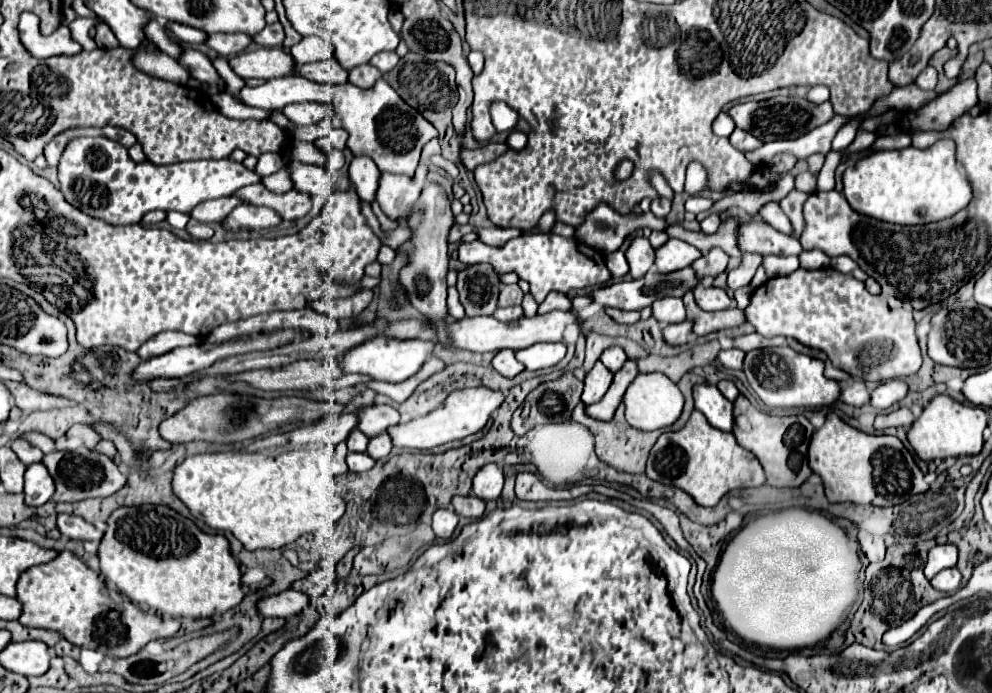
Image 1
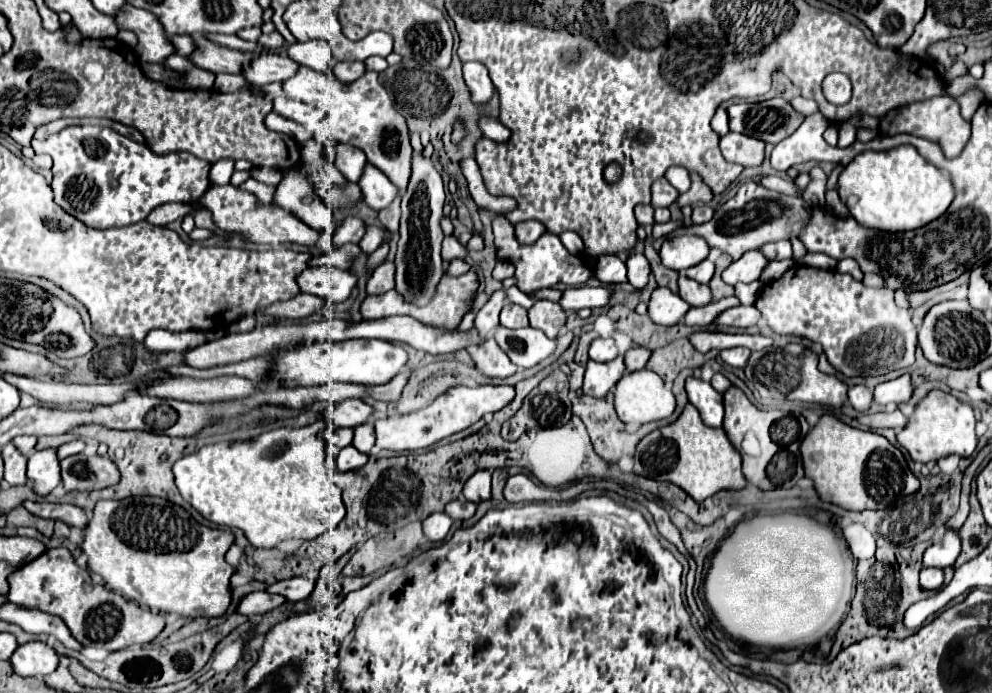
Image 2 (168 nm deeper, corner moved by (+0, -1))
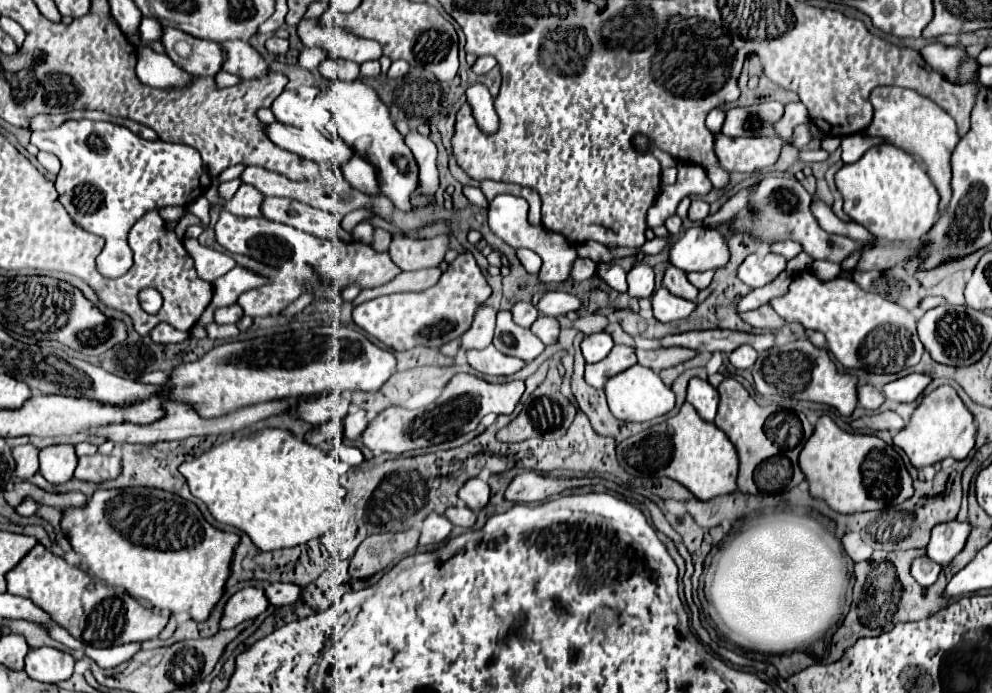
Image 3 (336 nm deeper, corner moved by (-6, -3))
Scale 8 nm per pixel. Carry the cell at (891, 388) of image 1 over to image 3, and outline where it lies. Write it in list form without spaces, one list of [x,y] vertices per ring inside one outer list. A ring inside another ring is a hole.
[[[911,373],[907,377],[901,377],[893,383],[887,383],[883,387],[883,393],[889,401],[899,401],[899,403],[911,403],[915,401],[923,389],[931,383],[931,377],[929,375],[921,375],[921,373]]]

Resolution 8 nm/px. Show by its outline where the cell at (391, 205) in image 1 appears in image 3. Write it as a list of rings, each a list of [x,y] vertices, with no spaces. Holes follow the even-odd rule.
[[[355,155],[351,157],[351,161],[347,161],[347,165],[335,165],[343,177],[347,177],[349,185],[355,185],[355,189],[367,193],[367,195],[377,195],[379,193],[379,181],[377,181],[377,173],[373,169],[371,163],[367,163],[363,157]]]

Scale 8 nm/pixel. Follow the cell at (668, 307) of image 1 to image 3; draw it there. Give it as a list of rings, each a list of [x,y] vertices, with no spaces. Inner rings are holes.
[[[665,287],[657,289],[651,297],[653,303],[653,315],[657,321],[661,323],[669,323],[669,321],[677,321],[677,319],[685,319],[691,315],[691,311],[695,309],[693,301],[681,299],[671,295]]]

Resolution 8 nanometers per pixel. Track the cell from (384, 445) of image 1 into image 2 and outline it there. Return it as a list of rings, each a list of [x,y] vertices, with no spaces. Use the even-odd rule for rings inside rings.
[[[365,423],[361,427],[355,429],[355,439],[353,439],[353,445],[363,451],[363,453],[371,453],[373,445],[375,445],[375,431],[373,431],[373,423]]]

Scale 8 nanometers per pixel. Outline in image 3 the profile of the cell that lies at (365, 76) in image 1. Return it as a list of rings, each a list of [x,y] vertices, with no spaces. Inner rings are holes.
[[[325,59],[315,71],[329,81],[355,81],[359,77],[359,65],[345,59]]]

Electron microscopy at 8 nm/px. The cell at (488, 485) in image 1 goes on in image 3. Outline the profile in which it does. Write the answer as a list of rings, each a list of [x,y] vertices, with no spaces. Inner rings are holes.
[[[469,479],[461,489],[459,489],[459,499],[471,509],[471,511],[481,511],[489,503],[489,485],[481,479]]]

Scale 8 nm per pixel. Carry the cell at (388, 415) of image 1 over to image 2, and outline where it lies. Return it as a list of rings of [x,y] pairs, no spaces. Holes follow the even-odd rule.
[[[345,399],[345,401],[327,409],[327,419],[335,427],[355,429],[361,423],[367,423],[373,413],[375,413],[375,409],[361,399]]]

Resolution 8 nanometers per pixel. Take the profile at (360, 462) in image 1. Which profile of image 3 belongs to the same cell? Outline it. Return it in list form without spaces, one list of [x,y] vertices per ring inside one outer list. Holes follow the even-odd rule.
[[[335,443],[335,449],[339,453],[339,457],[351,465],[351,467],[357,467],[359,463],[363,463],[363,453],[357,445],[349,445],[349,443]]]

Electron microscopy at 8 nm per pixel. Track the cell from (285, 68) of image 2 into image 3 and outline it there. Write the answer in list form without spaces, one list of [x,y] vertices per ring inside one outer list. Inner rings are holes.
[[[223,41],[223,69],[243,79],[261,77],[267,71],[265,59],[245,41]]]

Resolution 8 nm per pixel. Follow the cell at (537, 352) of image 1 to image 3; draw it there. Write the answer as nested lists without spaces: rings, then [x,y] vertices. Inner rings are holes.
[[[499,311],[497,313],[497,327],[495,327],[495,337],[493,337],[493,345],[511,357],[519,357],[523,361],[533,361],[543,349],[545,345],[525,327],[519,327],[513,317],[511,311]]]

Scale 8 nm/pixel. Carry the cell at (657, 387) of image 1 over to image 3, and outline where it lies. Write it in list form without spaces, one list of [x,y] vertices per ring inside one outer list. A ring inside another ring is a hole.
[[[639,363],[627,369],[625,373],[617,373],[615,377],[611,377],[611,381],[607,381],[603,389],[611,413],[621,421],[651,421],[659,415],[669,413],[675,405],[673,391],[661,381],[655,371],[651,371],[649,367],[641,367]]]

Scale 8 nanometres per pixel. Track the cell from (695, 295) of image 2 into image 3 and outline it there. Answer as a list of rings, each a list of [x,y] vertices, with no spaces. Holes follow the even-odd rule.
[[[669,265],[665,269],[663,287],[669,289],[677,297],[683,297],[683,299],[689,299],[689,301],[697,301],[697,293],[699,291],[687,281],[687,273],[681,271],[681,269],[675,269],[673,265]]]

